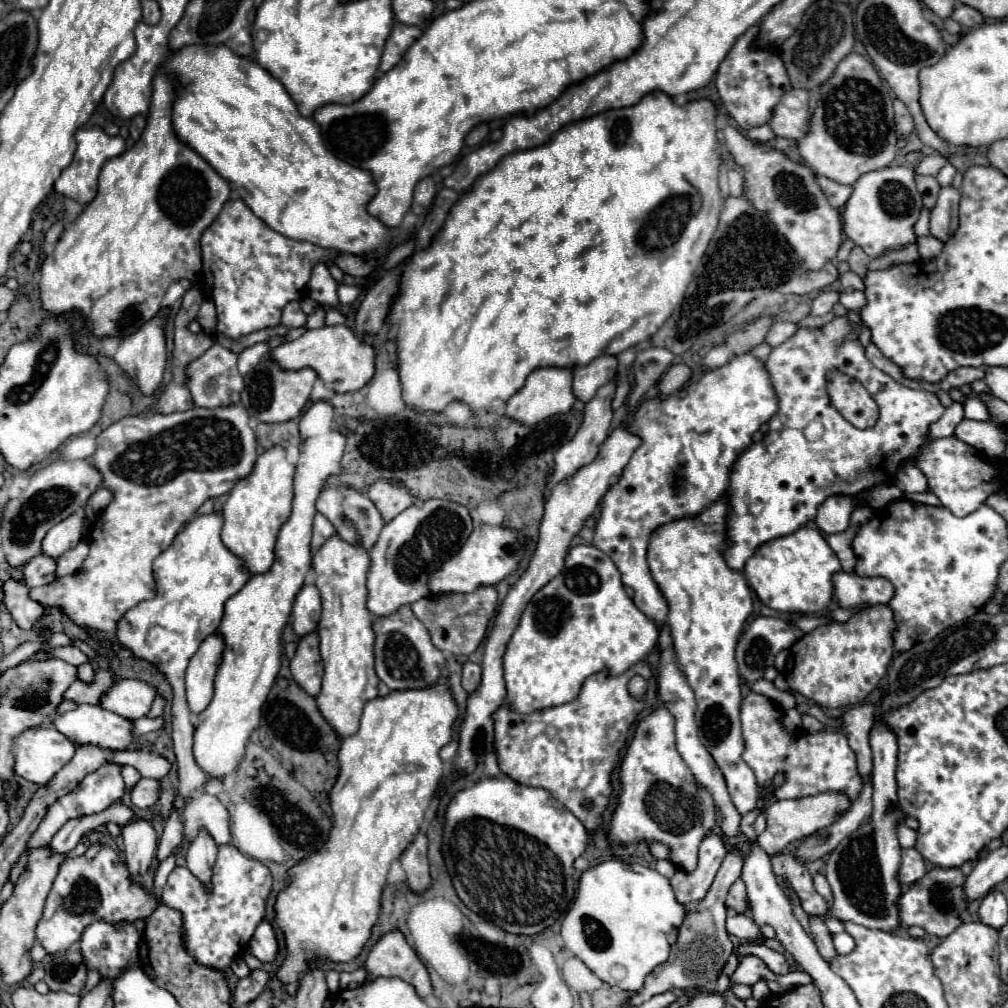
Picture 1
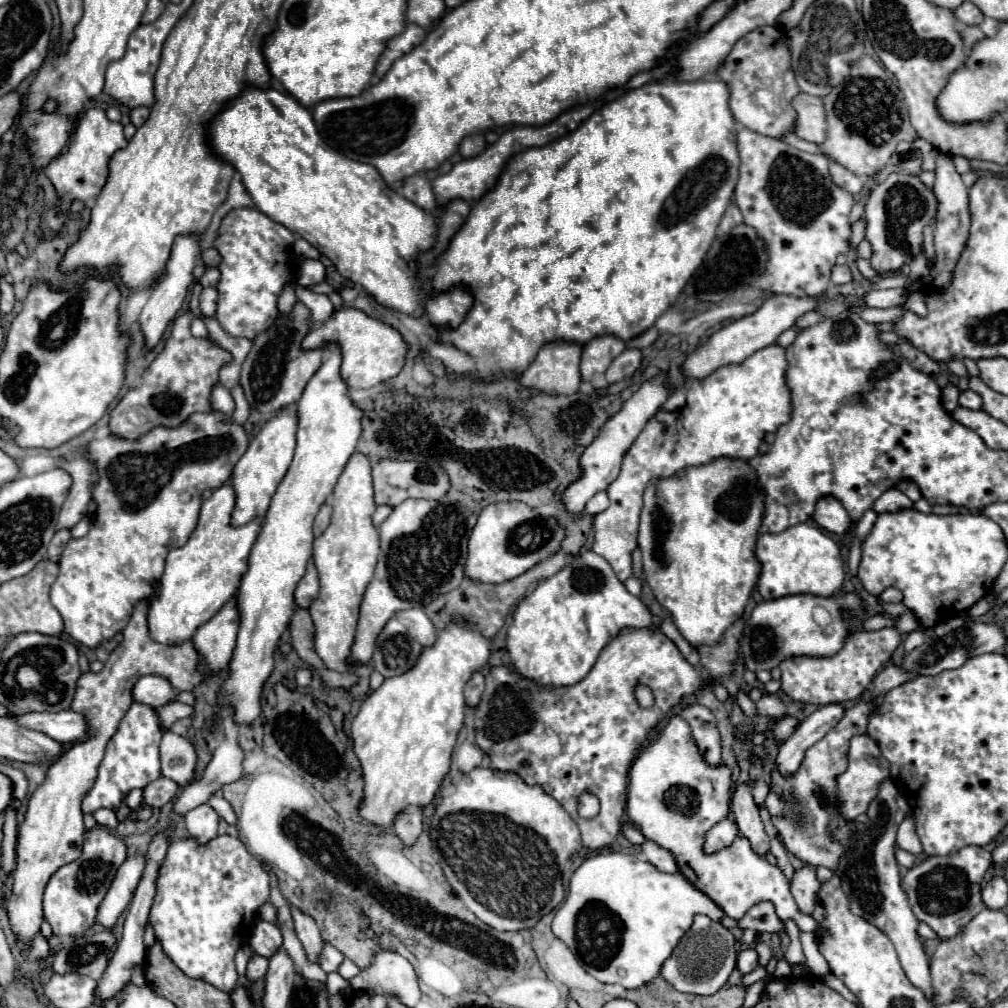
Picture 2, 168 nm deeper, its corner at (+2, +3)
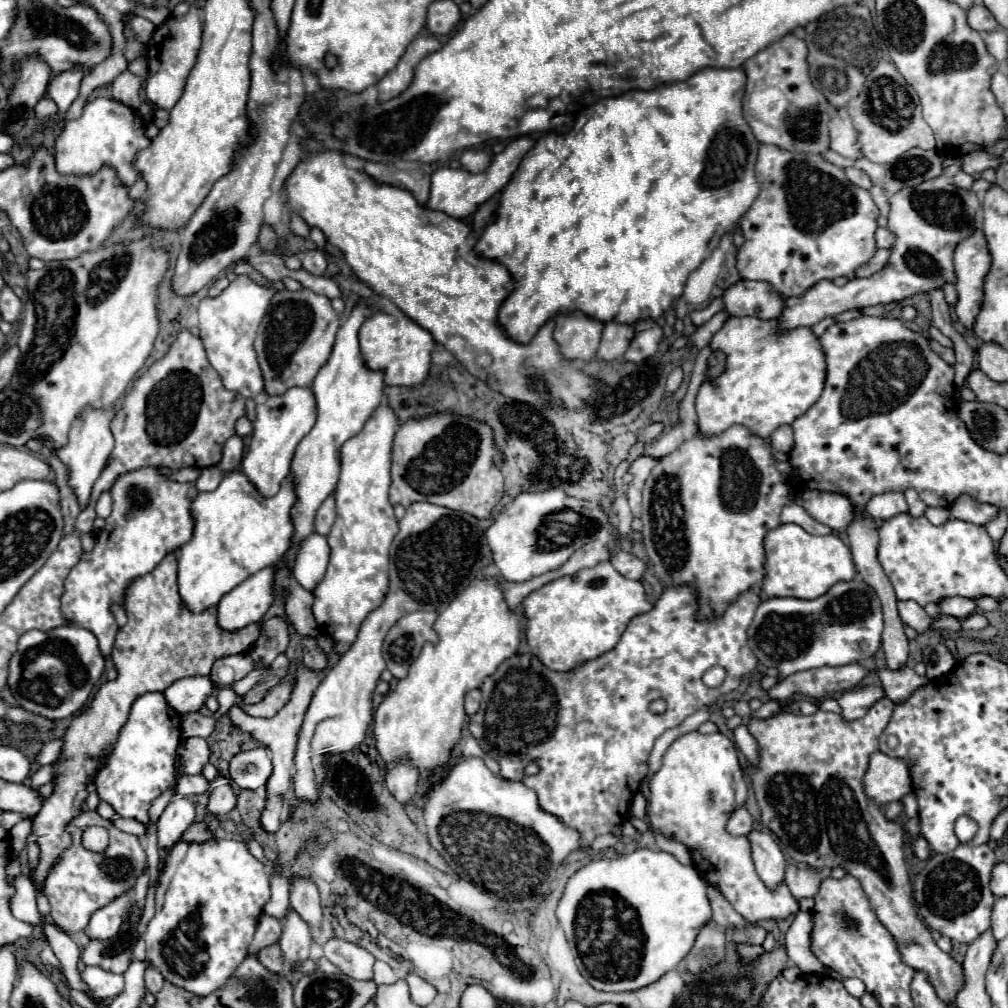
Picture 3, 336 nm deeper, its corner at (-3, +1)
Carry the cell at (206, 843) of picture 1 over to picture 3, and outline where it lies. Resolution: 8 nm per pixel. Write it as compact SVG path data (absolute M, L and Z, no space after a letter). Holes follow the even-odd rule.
M220 775L210 783L210 801L208 801L208 813L212 815L224 815L230 813L236 805L236 795L232 791L230 779Z

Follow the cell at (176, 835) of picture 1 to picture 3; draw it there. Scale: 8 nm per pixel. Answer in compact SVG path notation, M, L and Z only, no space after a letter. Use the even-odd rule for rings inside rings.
M148 967L148 971L146 971L146 989L148 989L152 995L156 995L162 987L164 987L164 977L162 977L156 969Z

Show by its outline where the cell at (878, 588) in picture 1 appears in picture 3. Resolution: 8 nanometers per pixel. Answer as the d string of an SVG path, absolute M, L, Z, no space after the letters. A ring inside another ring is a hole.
M898 601L898 613L902 617L902 621L912 627L916 633L928 633L932 629L932 625L936 623L938 615L932 617L924 611L924 607L920 607L914 601Z

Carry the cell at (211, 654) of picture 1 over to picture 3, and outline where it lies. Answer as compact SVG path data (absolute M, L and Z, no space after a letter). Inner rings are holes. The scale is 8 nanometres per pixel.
M266 567L226 593L218 603L218 625L236 631L250 623L258 623L274 603L274 567Z

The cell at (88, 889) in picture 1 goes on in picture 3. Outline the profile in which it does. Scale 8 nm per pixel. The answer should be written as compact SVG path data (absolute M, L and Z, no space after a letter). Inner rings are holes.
M84 811L68 823L68 833L72 845L60 855L60 861L52 865L48 877L44 879L44 893L50 901L52 921L66 933L76 933L86 929L94 911L112 903L122 893L130 891L136 885L136 879L148 869L146 853L140 845L140 839L116 829L110 821L102 819L96 811ZM88 825L102 825L110 833L110 845L104 853L92 853L82 847L80 835Z

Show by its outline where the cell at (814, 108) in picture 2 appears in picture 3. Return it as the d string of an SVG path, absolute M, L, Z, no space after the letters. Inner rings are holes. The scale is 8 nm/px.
M838 109L836 119L830 121L830 141L832 151L850 157L860 159L860 133L856 133L856 127L852 125L852 117L848 117L846 109Z

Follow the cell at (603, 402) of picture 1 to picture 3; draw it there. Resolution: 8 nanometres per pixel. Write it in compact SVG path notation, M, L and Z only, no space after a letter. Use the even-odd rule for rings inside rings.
M642 319L636 323L636 335L624 355L626 361L644 361L658 351L662 339L662 329L652 319Z

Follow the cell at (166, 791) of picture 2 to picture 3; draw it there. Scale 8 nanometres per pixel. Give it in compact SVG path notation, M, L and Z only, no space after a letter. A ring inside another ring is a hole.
M184 775L176 785L176 793L198 795L198 793L206 793L208 787L210 787L210 783L204 775Z

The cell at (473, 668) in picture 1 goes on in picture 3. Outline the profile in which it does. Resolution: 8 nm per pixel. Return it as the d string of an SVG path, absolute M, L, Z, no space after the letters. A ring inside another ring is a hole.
M472 689L466 697L466 703L464 703L466 715L474 715L478 707L480 707L480 689Z

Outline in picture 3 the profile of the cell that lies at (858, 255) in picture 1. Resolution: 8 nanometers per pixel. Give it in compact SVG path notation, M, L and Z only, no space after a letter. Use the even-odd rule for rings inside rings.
M880 227L878 231L876 231L876 243L878 243L878 247L886 247L886 249L890 249L892 245L894 245L894 233L890 231L890 229L886 229L886 227Z

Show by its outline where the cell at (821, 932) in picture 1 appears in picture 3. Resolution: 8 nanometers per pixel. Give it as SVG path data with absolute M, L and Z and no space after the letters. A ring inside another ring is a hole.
M788 863L786 867L786 879L784 883L788 885L790 893L796 899L804 899L804 897L814 897L818 891L818 885L822 879L830 877L832 869L798 869L794 863Z

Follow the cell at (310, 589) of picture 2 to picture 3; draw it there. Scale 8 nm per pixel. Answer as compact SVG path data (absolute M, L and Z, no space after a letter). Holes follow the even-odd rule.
M310 533L298 543L298 551L292 565L294 579L304 589L314 589L328 567L328 541L326 537L320 537L320 533Z

